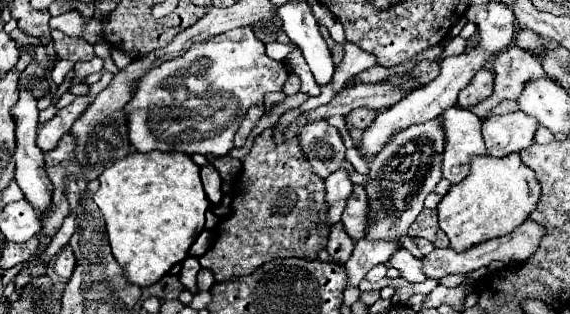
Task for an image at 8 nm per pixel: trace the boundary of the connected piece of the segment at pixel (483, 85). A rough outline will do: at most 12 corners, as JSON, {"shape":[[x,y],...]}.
{"shape":[[481,69],[459,93],[457,105],[467,107],[487,99],[495,73]]}

